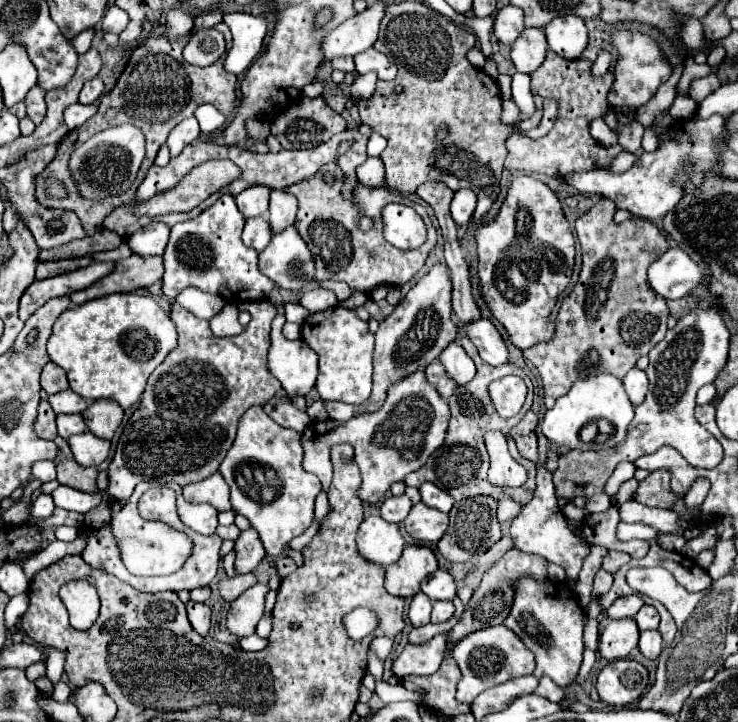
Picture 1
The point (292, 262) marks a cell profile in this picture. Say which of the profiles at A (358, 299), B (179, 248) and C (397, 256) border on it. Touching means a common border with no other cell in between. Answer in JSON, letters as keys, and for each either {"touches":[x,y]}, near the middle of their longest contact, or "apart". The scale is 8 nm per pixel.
{"A":"apart","B":{"touches":[262,273]},"C":{"touches":[309,249]}}

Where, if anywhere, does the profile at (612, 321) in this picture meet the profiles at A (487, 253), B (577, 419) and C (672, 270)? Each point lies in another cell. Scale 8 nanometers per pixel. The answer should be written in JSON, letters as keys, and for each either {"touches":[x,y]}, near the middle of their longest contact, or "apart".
{"A":{"touches":[543,340]},"B":{"touches":[585,378]},"C":{"touches":[647,276]}}

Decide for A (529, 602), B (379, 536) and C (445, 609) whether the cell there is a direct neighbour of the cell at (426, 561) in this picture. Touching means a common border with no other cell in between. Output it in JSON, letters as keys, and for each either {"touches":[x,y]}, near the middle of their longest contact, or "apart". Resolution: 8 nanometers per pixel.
{"A":"apart","B":{"touches":[399,558]},"C":"apart"}

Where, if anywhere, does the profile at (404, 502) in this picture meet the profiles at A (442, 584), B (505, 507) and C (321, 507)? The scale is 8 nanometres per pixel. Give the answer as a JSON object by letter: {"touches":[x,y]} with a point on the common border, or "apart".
{"A":"apart","B":"apart","C":"apart"}

